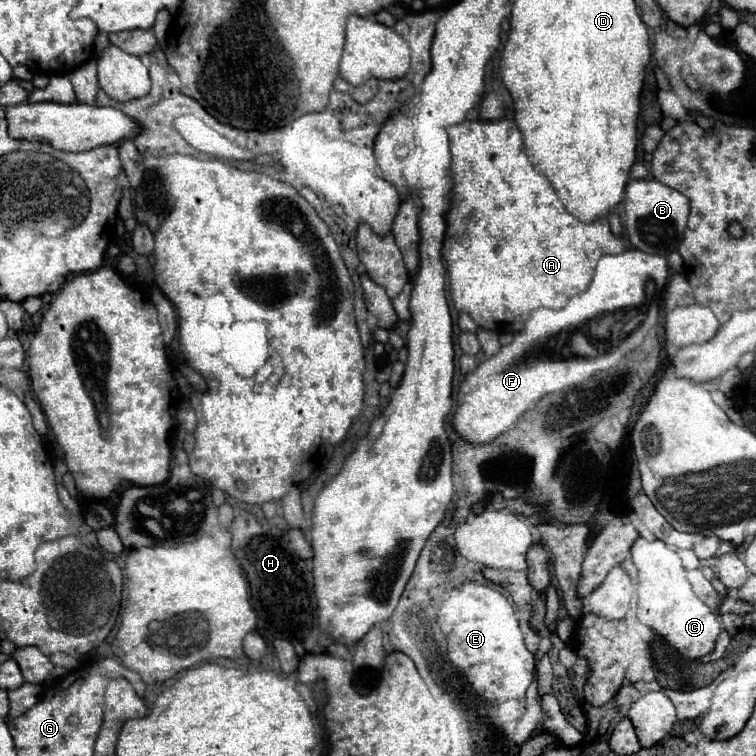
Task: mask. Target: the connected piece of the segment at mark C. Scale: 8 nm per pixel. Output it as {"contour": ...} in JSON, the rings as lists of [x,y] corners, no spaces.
{"contour":[[[640,538],[632,548],[632,556],[640,572],[638,620],[652,628],[658,636],[662,636],[682,656],[690,660],[700,660],[708,656],[716,648],[716,642],[722,634],[720,616],[694,594],[678,554],[660,540],[648,542]]]}

